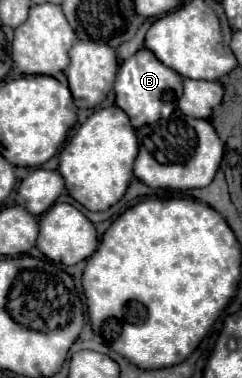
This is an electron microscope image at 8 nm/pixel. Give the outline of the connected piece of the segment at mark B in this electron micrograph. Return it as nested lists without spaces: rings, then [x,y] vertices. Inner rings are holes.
[[[142,48],[122,62],[116,74],[114,92],[116,92],[116,106],[128,114],[134,128],[140,128],[144,124],[154,124],[162,116],[170,116],[174,112],[182,96],[182,76],[172,68],[164,66],[150,50]]]

